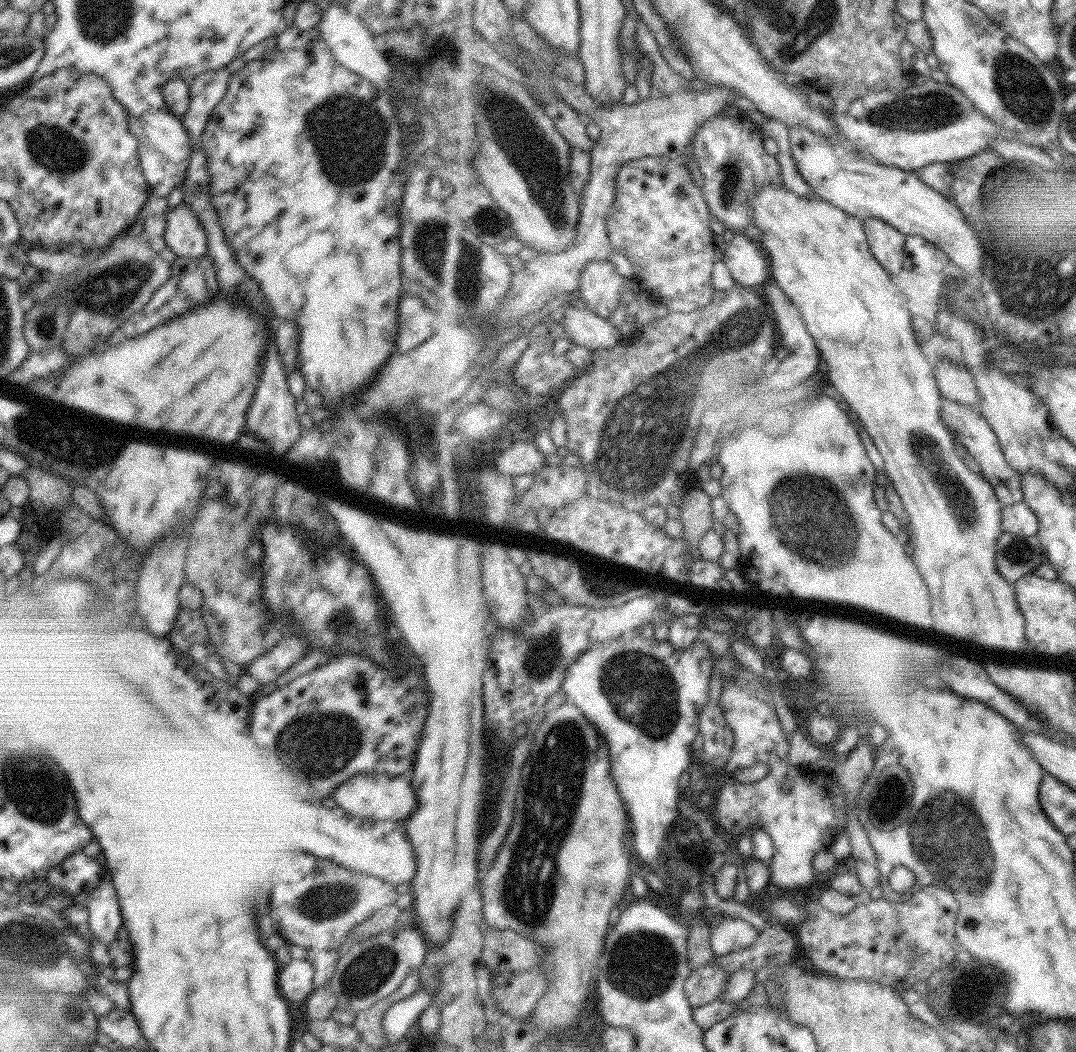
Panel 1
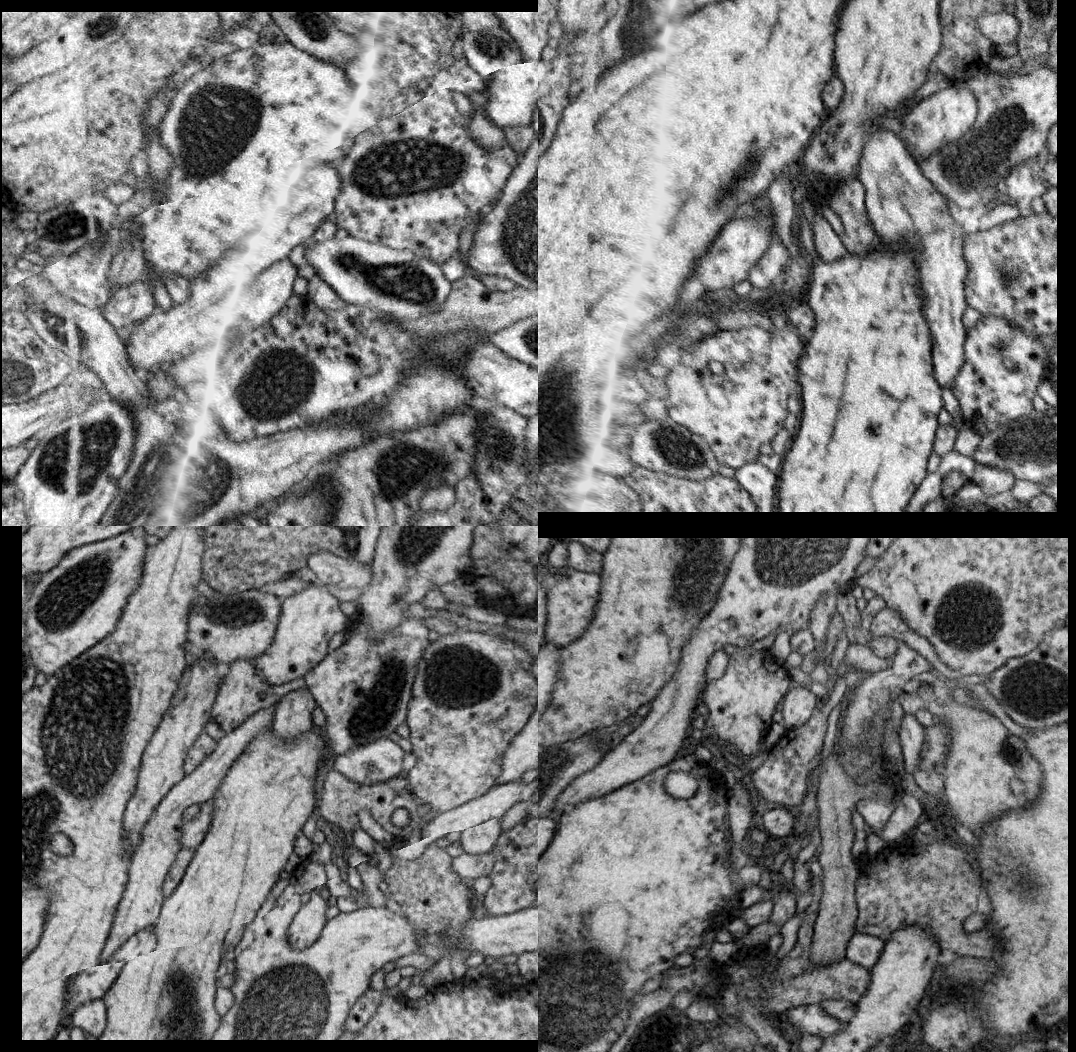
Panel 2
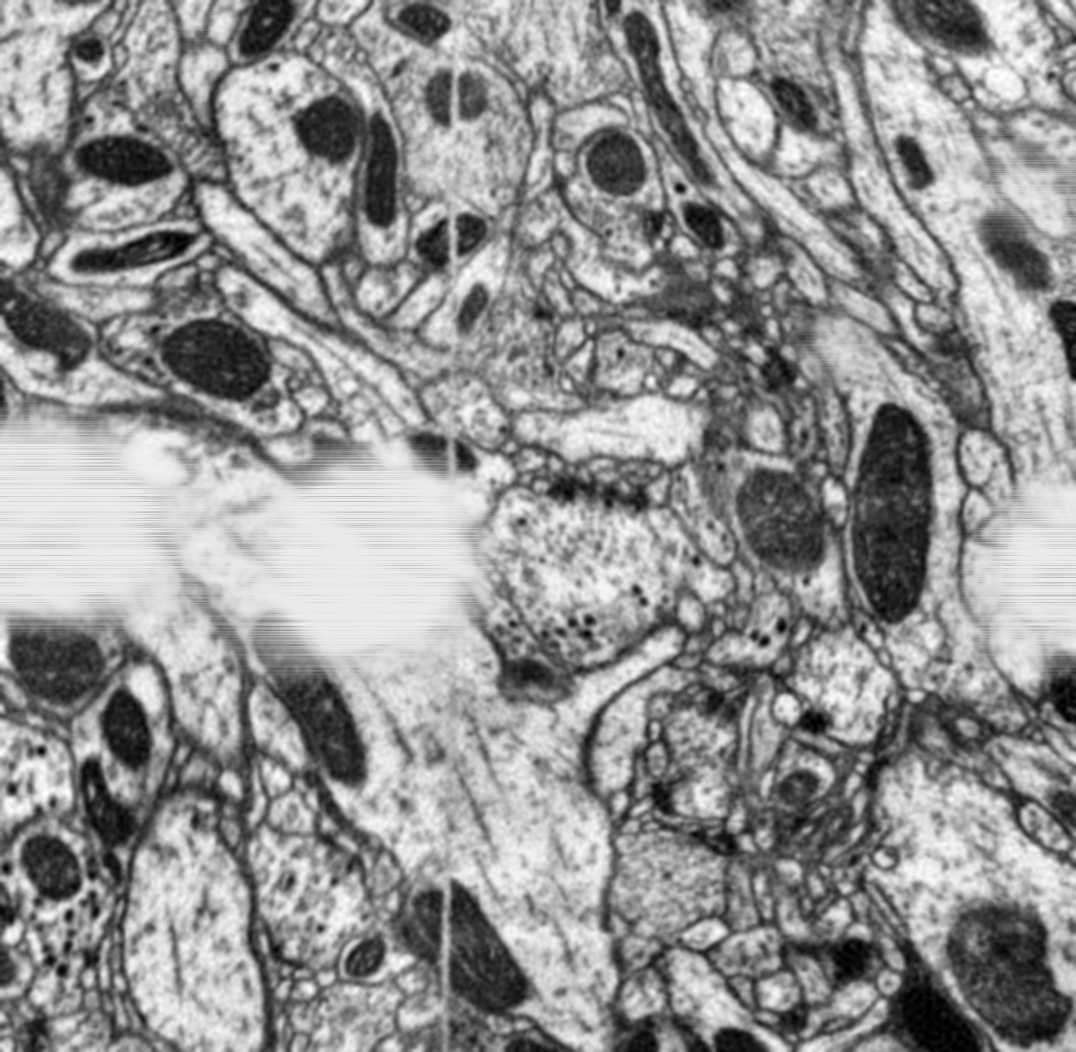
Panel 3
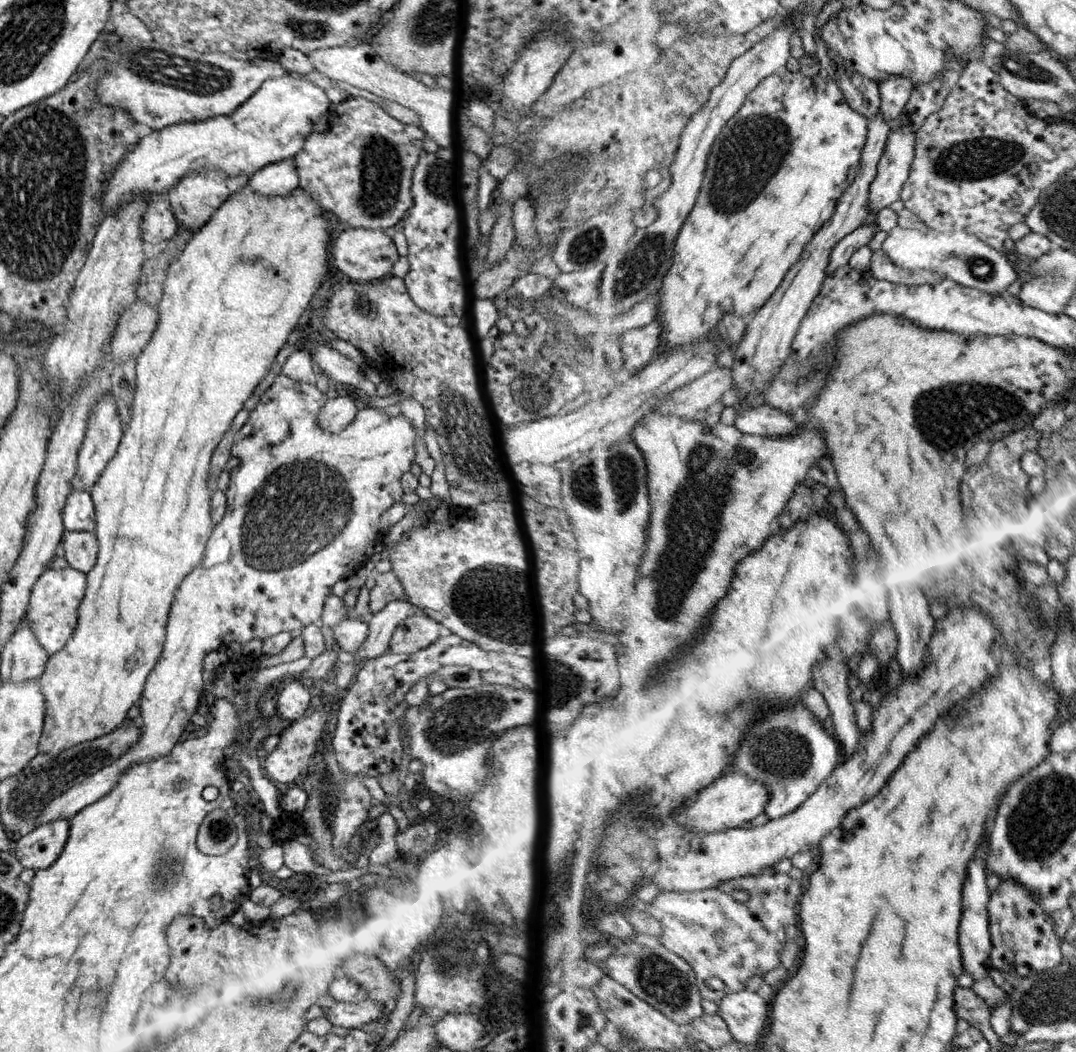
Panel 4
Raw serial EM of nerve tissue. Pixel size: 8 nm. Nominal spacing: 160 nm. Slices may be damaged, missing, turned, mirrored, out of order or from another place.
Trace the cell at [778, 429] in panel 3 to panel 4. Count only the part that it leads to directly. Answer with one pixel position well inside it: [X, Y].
[336, 413]

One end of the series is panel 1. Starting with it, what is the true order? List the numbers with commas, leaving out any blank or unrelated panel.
1, 4, 2, 3

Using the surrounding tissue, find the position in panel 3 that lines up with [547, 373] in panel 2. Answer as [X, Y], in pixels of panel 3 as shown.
[472, 906]

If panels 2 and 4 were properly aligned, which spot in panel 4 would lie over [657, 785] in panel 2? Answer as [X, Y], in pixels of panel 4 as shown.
[161, 781]

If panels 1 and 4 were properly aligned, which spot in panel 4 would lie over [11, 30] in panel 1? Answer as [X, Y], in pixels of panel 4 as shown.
[1045, 53]

